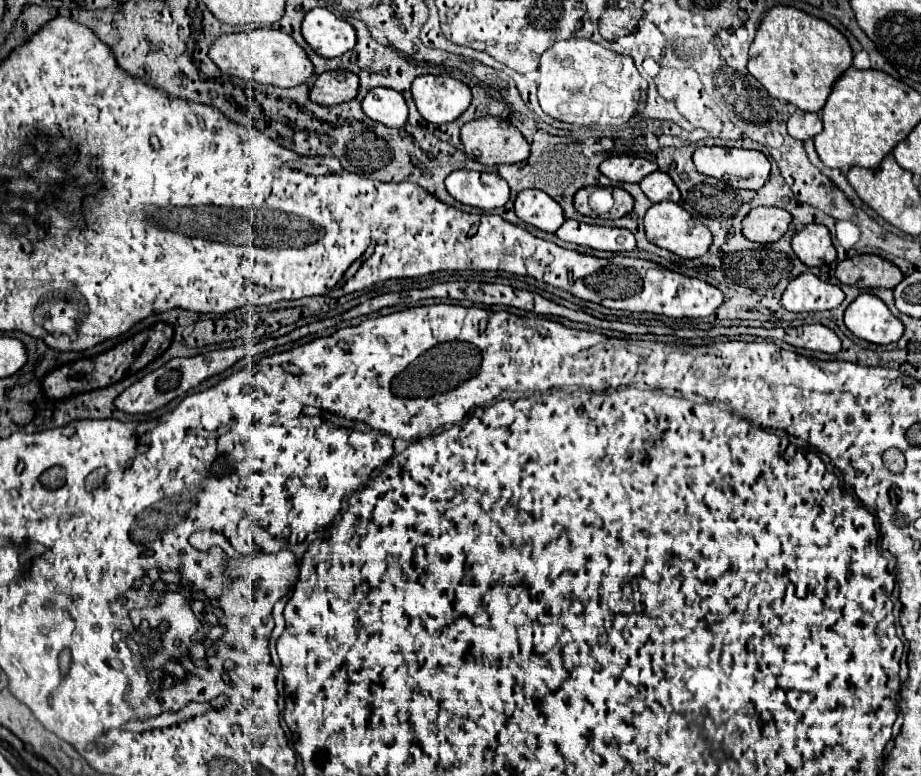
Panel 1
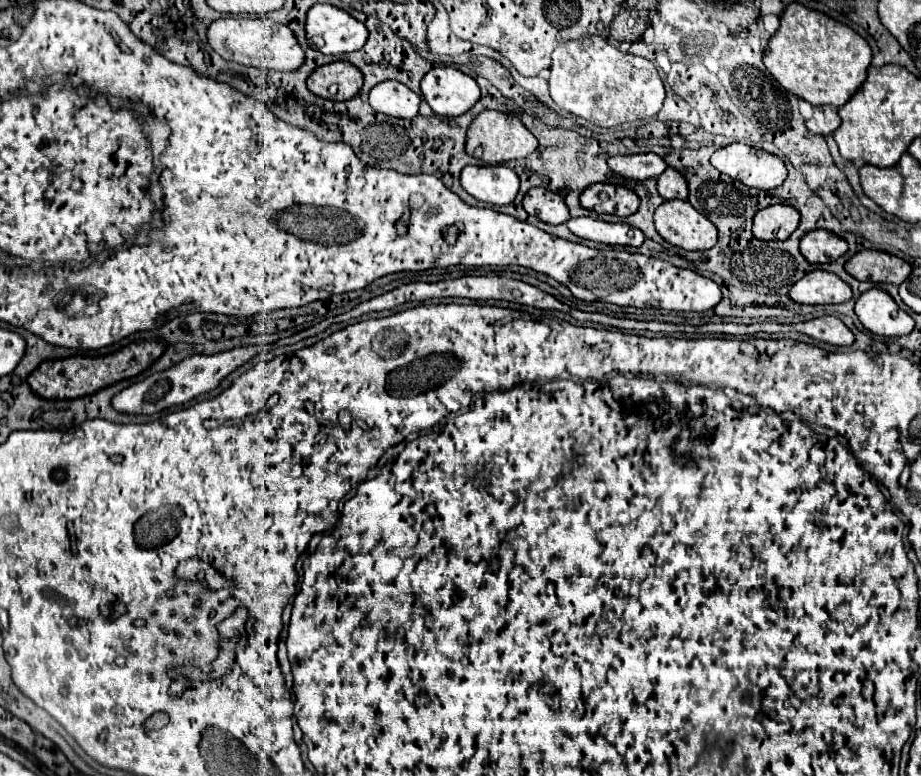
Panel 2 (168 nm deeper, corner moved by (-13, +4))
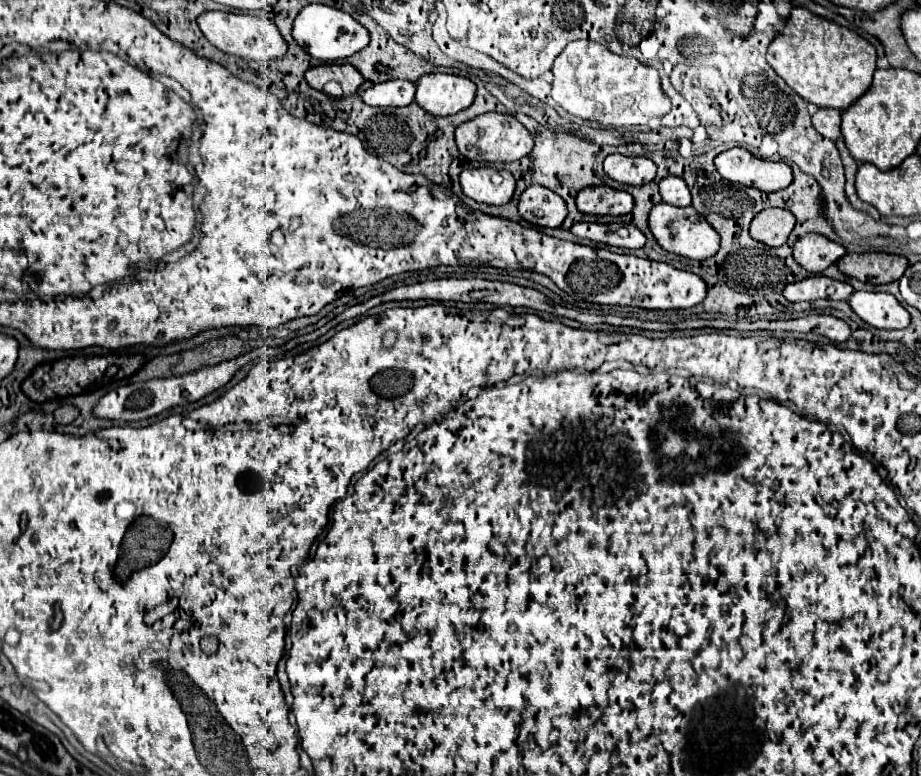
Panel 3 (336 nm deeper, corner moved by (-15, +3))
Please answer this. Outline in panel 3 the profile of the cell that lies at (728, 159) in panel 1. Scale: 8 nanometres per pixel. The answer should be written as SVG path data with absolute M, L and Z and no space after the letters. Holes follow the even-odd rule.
M731 148L717 154L715 166L725 180L753 186L763 192L777 192L787 188L793 180L791 168L785 162L761 160L745 148Z

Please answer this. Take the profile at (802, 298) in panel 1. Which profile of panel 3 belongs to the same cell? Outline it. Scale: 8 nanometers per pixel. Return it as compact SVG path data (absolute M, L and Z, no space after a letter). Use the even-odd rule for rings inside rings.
M813 274L801 282L787 284L783 294L789 302L803 302L803 300L811 302L811 300L819 300L819 298L849 300L849 296L853 294L853 288L847 282L839 282L839 280L821 276L821 274Z

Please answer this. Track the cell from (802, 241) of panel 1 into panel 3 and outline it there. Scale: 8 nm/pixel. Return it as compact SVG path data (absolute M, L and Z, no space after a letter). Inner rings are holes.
M805 234L793 246L795 260L811 274L821 274L827 266L835 264L845 254L847 254L847 250L841 244L829 240L821 234Z

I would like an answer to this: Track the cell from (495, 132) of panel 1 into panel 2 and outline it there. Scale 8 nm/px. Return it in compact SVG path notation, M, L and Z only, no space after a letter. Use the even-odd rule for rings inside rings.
M483 111L471 121L471 125L467 129L465 151L469 155L479 157L487 165L517 161L517 159L523 159L523 157L531 155L535 149L537 149L535 135L515 115L507 115L507 113L501 113L501 111Z

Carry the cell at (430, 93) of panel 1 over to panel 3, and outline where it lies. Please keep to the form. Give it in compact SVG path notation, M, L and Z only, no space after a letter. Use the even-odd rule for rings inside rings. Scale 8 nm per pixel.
M427 74L417 82L417 104L433 116L451 116L469 108L477 86L455 74Z

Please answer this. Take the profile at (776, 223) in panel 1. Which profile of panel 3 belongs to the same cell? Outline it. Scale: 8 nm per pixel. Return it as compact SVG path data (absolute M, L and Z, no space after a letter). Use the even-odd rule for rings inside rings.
M765 208L759 214L755 214L751 222L751 238L767 246L781 246L787 242L793 228L795 228L795 216L789 210Z

